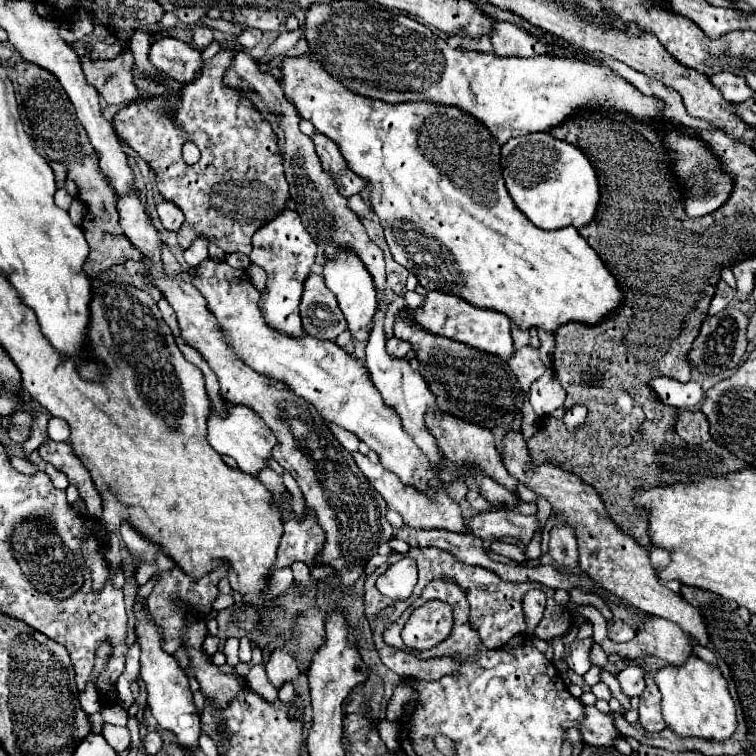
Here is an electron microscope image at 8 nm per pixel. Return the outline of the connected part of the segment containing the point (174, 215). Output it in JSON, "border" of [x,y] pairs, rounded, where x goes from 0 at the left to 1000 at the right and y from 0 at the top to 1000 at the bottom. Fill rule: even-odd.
{"border":[[[217,265],[217,267],[212,267],[209,270],[209,283],[212,283],[212,291],[214,291],[214,299],[220,302],[220,304],[238,304],[238,299],[241,299],[241,294],[243,294],[243,283],[241,283],[241,278],[233,272],[233,270],[228,270],[228,267],[222,267],[222,265]]]}

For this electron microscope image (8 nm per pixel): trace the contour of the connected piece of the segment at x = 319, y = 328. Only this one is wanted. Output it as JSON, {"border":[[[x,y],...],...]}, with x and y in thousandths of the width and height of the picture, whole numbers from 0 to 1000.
{"border":[[[410,362],[402,373],[397,418],[402,437],[423,450],[444,450],[444,444],[458,437],[458,423],[444,392],[431,381],[423,362]]]}

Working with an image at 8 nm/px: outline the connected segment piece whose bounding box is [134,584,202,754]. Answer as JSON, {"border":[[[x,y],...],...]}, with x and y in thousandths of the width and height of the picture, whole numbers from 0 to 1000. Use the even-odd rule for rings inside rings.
{"border":[[[180,772],[180,783],[177,783],[177,836],[180,836],[180,849],[185,852],[185,897],[190,899],[193,905],[193,915],[196,915],[196,934],[206,950],[206,955],[230,968],[233,976],[235,976],[235,984],[249,992],[251,997],[259,995],[262,989],[262,976],[267,971],[267,963],[265,963],[265,944],[257,934],[257,926],[254,926],[254,913],[251,913],[251,905],[249,905],[249,894],[246,894],[246,886],[238,884],[235,873],[230,870],[230,865],[222,865],[214,854],[217,854],[217,844],[214,844],[214,833],[212,828],[204,823],[204,817],[198,817],[198,810],[196,810],[196,802],[193,802],[193,794],[183,794],[183,772]]]}

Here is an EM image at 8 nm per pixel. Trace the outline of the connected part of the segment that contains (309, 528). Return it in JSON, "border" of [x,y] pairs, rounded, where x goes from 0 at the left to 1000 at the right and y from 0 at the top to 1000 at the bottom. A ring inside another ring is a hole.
{"border":[[[381,648],[376,651],[373,669],[368,672],[376,688],[376,706],[360,757],[370,751],[384,751],[394,741],[407,749],[418,749],[421,733],[426,730],[426,722],[431,717],[431,704],[423,698],[418,680],[405,672],[399,685],[392,683],[386,675],[386,653]]]}

